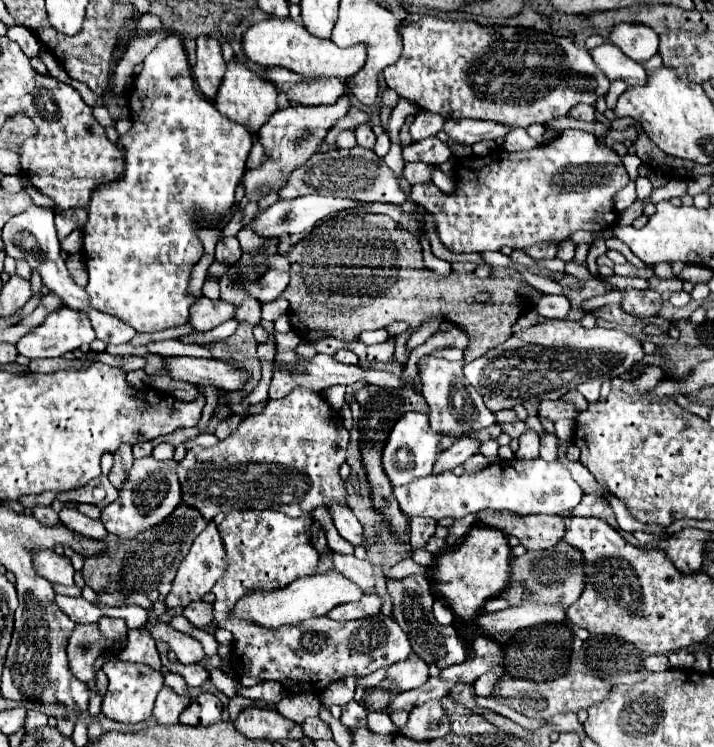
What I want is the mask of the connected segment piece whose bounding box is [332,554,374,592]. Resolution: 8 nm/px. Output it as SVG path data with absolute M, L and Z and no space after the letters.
M334 554L332 558L334 568L344 572L344 576L352 578L352 582L364 588L364 592L374 590L374 568L368 560L358 560L356 556L342 556L342 554Z

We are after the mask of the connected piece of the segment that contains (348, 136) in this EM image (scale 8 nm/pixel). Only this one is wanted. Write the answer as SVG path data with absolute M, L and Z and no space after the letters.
M342 130L338 134L336 146L340 149L350 149L352 146L356 146L357 141L352 130Z

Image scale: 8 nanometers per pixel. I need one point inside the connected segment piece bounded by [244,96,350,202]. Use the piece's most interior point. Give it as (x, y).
(291, 135)

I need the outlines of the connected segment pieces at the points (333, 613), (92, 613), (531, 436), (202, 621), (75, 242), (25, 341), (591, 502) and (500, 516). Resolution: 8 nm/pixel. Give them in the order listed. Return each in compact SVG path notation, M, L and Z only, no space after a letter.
M366 594L360 602L352 604L340 604L328 612L328 618L332 620L358 620L358 618L368 618L376 616L380 612L382 600L376 594Z
M56 596L56 604L60 604L60 610L68 614L74 622L86 624L86 622L98 622L102 612L96 604L86 602L82 596L80 598L70 598L70 596Z
M526 430L520 438L518 438L518 452L516 458L536 458L538 456L538 446L540 446L540 436L532 430Z
M192 602L190 606L186 606L184 610L184 616L196 626L196 628L202 628L202 630L208 630L214 622L214 616L212 616L212 604L206 604L206 602Z
M74 230L72 234L68 234L66 238L60 240L60 248L69 254L78 253L82 250L83 239L82 232L80 230Z
M64 306L52 312L44 320L44 324L22 336L16 346L22 356L34 360L64 356L66 352L74 352L76 348L90 344L92 340L94 332L88 324L88 316L80 316L80 312L72 312Z
M584 494L582 502L576 508L572 508L572 516L594 516L594 518L602 518L614 530L618 530L618 522L614 518L614 512L612 512L610 504L606 500L602 500L602 498L590 496L590 494Z
M478 512L478 514L468 514L464 520L456 520L454 526L450 528L450 538L446 540L450 546L454 544L456 538L464 538L468 536L468 532L472 530L472 526L490 526L490 528L498 528L502 530L506 536L516 536L520 540L520 544L526 550L542 550L542 548L554 548L562 538L564 538L564 518L562 516L552 516L552 514L528 514L528 516L516 516L514 512Z

